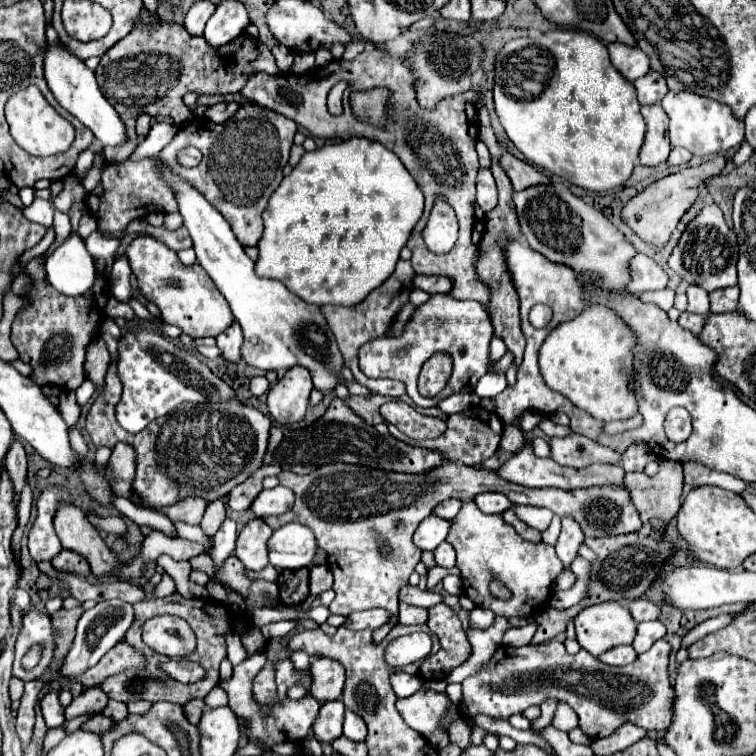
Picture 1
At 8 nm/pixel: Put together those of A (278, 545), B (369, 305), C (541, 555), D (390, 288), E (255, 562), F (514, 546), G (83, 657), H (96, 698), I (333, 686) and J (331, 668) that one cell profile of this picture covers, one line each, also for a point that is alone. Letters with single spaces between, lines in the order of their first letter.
A
B D
C F
E
G
H
I J

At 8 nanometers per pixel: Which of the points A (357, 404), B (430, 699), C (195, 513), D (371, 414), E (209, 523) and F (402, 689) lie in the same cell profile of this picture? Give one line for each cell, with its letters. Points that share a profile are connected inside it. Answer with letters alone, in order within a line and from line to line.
A D
B
C
E
F

